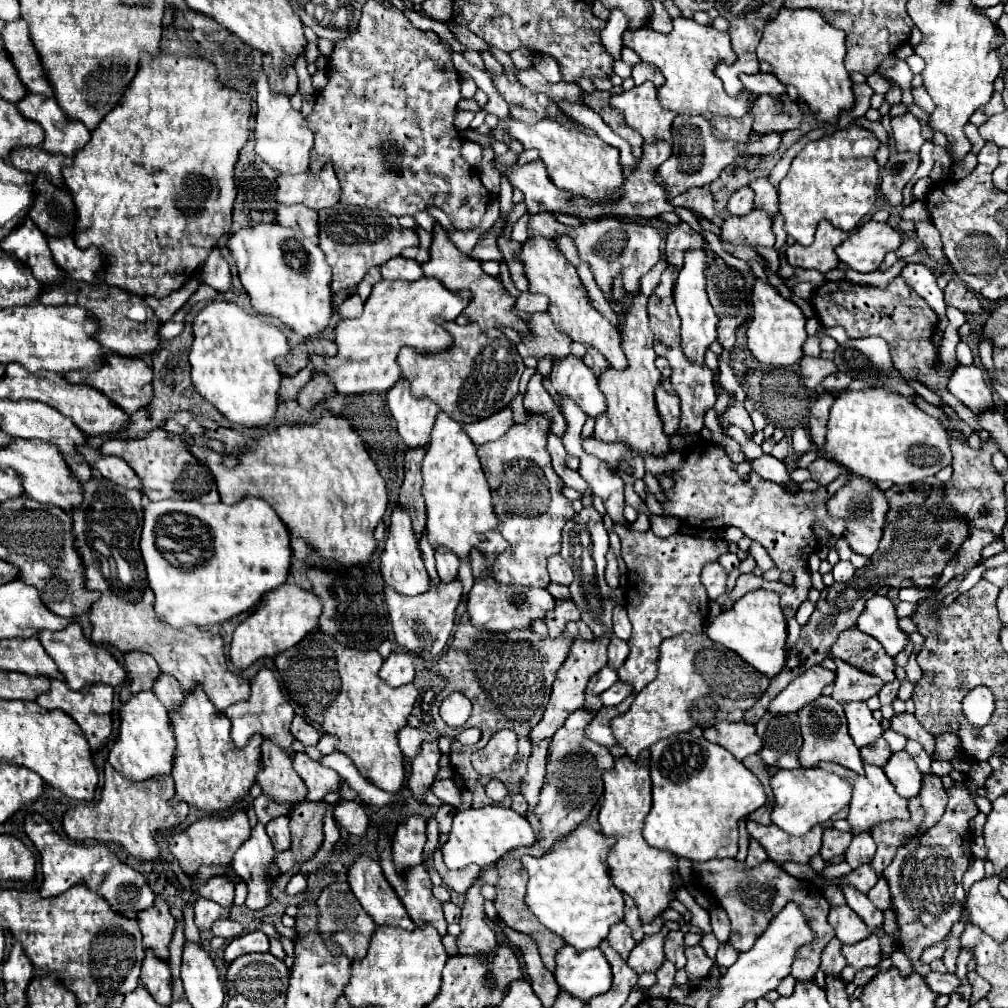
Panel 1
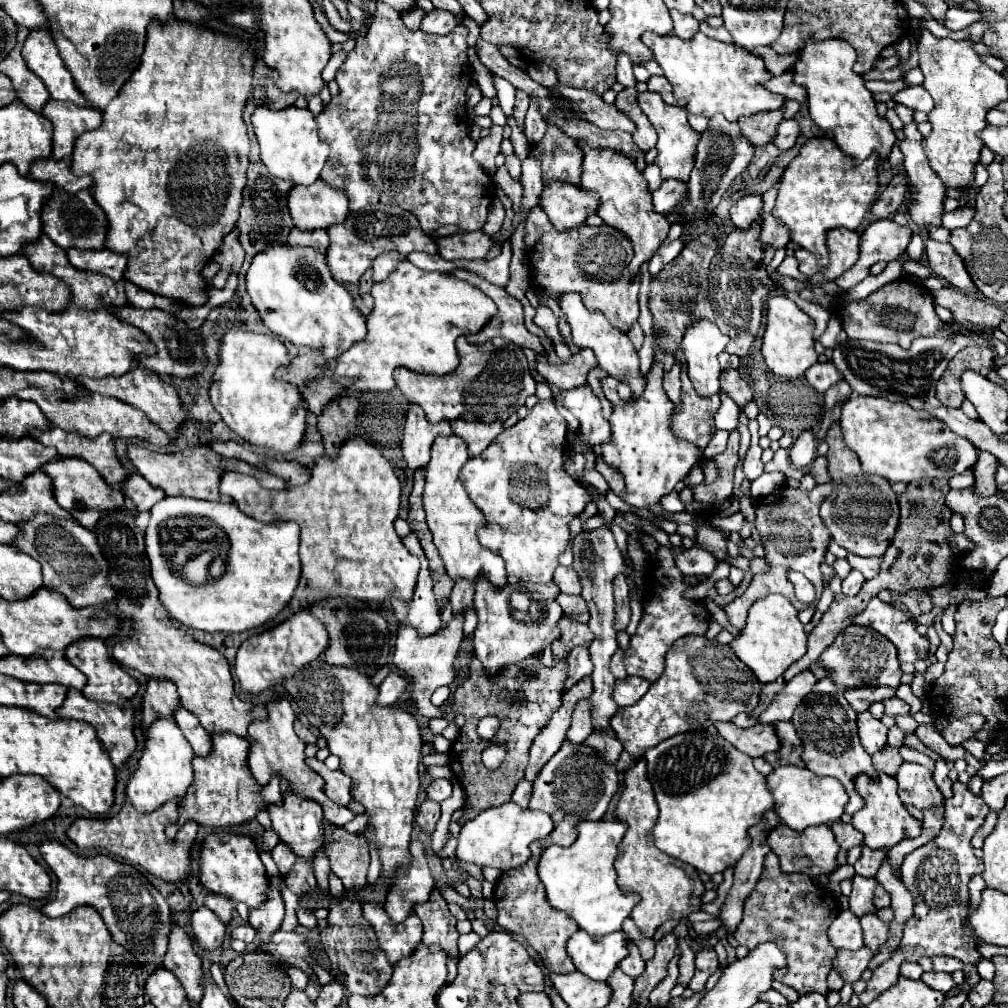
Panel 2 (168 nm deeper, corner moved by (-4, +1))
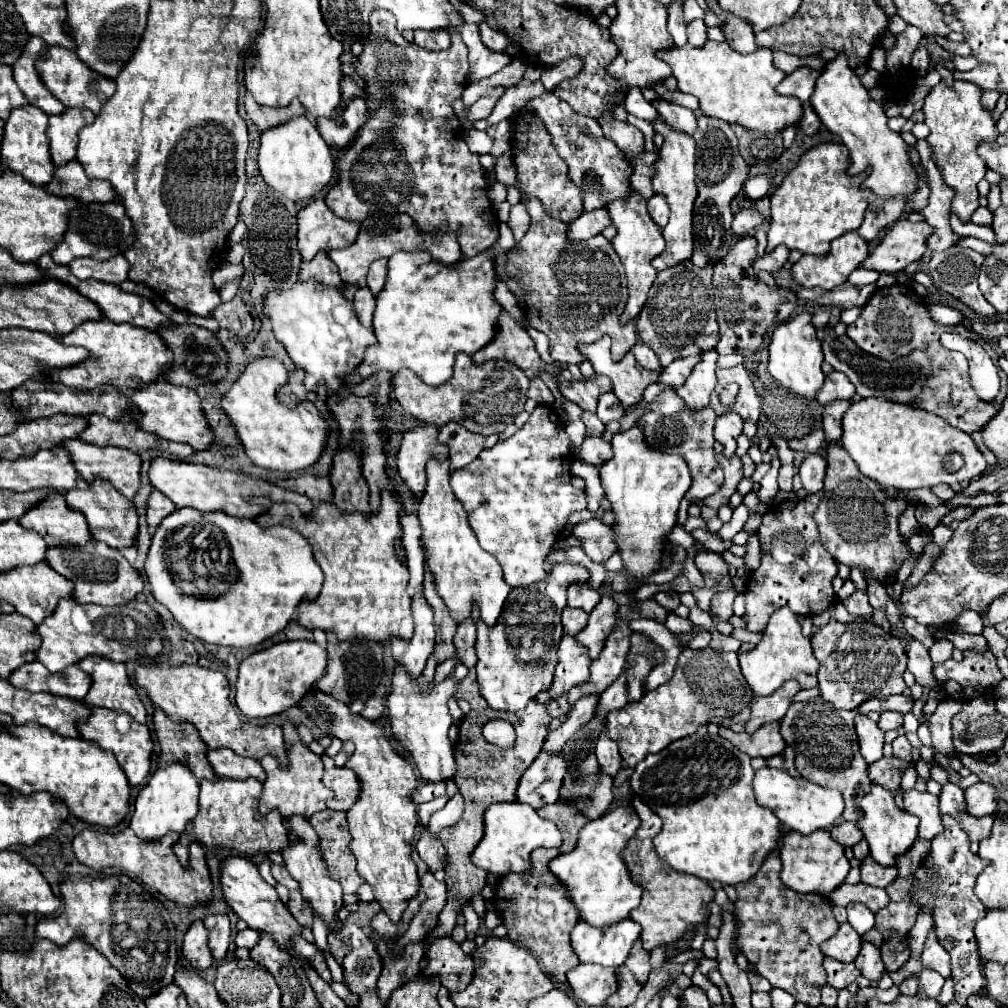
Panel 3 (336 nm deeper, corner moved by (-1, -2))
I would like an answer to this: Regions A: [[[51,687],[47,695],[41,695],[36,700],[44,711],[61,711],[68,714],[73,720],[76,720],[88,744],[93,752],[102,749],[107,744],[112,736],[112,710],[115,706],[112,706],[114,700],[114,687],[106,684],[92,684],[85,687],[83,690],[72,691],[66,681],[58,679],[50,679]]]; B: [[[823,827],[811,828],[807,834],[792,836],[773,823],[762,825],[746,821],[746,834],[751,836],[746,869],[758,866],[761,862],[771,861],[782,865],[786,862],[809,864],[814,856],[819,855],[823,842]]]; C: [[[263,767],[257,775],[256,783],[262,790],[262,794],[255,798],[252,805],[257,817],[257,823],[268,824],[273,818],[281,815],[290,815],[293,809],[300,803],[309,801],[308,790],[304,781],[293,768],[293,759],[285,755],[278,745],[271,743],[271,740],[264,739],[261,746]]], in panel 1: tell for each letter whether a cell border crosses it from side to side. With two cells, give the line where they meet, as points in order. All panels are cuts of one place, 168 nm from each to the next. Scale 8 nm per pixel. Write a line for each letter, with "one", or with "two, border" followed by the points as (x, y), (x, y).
A: one
B: two, border (751, 839), (753, 838), (757, 841), (769, 860)
C: two, border (262, 794), (275, 803), (285, 803), (293, 808)

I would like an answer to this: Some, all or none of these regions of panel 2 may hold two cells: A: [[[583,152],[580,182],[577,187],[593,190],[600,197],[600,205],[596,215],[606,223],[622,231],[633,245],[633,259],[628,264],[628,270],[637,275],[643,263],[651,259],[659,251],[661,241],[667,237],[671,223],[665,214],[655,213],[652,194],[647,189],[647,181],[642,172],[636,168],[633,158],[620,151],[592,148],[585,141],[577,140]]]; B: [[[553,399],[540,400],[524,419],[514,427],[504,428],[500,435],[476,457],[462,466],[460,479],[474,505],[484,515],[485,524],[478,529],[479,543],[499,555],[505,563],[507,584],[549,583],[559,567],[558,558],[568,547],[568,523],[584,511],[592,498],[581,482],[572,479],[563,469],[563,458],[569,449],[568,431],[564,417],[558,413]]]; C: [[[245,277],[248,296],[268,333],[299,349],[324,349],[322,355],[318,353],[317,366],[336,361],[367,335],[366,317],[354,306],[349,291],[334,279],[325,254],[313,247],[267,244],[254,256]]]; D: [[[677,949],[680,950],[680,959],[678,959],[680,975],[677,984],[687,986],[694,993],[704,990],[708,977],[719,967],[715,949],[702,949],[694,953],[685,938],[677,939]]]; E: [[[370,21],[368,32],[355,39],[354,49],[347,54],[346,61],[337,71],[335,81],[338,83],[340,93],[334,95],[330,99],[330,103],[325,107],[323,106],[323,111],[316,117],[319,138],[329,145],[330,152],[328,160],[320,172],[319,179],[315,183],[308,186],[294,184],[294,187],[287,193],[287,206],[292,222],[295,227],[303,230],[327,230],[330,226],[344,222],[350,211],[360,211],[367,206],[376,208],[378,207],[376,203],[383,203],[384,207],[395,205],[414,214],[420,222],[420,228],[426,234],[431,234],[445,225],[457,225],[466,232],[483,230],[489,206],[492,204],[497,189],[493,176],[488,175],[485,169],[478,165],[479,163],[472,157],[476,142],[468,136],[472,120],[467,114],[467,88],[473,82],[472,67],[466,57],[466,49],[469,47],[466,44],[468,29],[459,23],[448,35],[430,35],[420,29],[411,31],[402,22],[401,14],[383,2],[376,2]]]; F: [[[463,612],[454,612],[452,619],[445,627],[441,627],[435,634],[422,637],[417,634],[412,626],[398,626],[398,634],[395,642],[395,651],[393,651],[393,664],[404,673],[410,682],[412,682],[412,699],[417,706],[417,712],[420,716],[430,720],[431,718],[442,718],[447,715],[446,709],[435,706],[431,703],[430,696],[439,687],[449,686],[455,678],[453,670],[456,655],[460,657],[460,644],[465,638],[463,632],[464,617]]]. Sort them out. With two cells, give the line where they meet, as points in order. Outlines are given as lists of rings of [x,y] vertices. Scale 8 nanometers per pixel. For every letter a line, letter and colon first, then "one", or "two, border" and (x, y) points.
A: one
B: one
C: one
D: two, border (695, 953), (694, 971), (687, 986)
E: two, border (319, 178), (334, 188), (339, 189), (345, 195), (350, 210)
F: one

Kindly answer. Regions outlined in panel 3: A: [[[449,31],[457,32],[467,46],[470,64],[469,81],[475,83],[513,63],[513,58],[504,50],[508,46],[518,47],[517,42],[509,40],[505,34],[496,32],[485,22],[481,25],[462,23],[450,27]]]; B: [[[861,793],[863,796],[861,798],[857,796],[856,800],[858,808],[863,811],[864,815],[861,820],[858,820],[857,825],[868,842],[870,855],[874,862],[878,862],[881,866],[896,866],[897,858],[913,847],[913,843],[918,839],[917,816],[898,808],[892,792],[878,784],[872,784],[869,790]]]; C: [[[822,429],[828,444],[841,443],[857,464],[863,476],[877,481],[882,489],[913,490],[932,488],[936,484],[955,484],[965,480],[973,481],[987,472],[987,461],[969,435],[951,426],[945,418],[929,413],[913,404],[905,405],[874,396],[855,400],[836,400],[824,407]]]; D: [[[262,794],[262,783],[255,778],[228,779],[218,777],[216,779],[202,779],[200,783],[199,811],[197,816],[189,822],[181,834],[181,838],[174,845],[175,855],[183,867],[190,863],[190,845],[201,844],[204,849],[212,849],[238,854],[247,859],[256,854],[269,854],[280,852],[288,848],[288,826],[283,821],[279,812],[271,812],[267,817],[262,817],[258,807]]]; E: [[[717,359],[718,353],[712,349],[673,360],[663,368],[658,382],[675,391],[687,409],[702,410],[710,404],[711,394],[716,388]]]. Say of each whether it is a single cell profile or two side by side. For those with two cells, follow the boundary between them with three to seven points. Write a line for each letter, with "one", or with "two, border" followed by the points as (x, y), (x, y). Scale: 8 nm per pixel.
A: two, border (481, 25), (479, 27), (481, 40), (489, 48), (495, 51), (503, 51)
B: one
C: two, border (853, 400), (841, 419), (842, 433), (840, 442)
D: one
E: two, border (700, 354), (701, 359), (684, 382), (670, 389)

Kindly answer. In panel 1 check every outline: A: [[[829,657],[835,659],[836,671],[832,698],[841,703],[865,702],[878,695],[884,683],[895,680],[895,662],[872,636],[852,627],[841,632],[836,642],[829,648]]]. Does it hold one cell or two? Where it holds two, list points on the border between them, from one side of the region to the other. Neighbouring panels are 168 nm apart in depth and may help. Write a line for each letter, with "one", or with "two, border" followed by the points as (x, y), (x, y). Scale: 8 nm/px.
A: two, border (835, 659), (841, 659), (868, 674), (877, 675), (885, 682)

